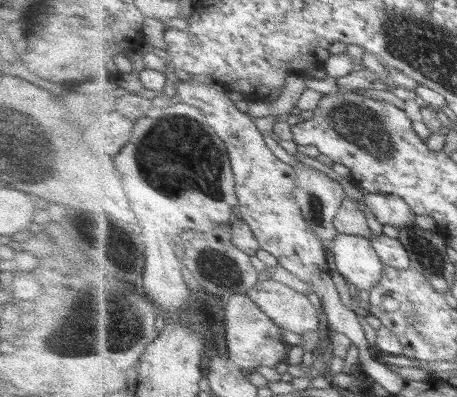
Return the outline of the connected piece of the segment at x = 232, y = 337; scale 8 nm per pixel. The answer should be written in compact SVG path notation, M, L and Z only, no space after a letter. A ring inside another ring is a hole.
M248 294L233 295L226 300L225 305L225 326L226 326L226 342L228 355L246 372L256 371L259 366L270 366L277 368L277 364L281 361L287 361L291 345L286 341L287 334L267 315L265 311L253 300Z

